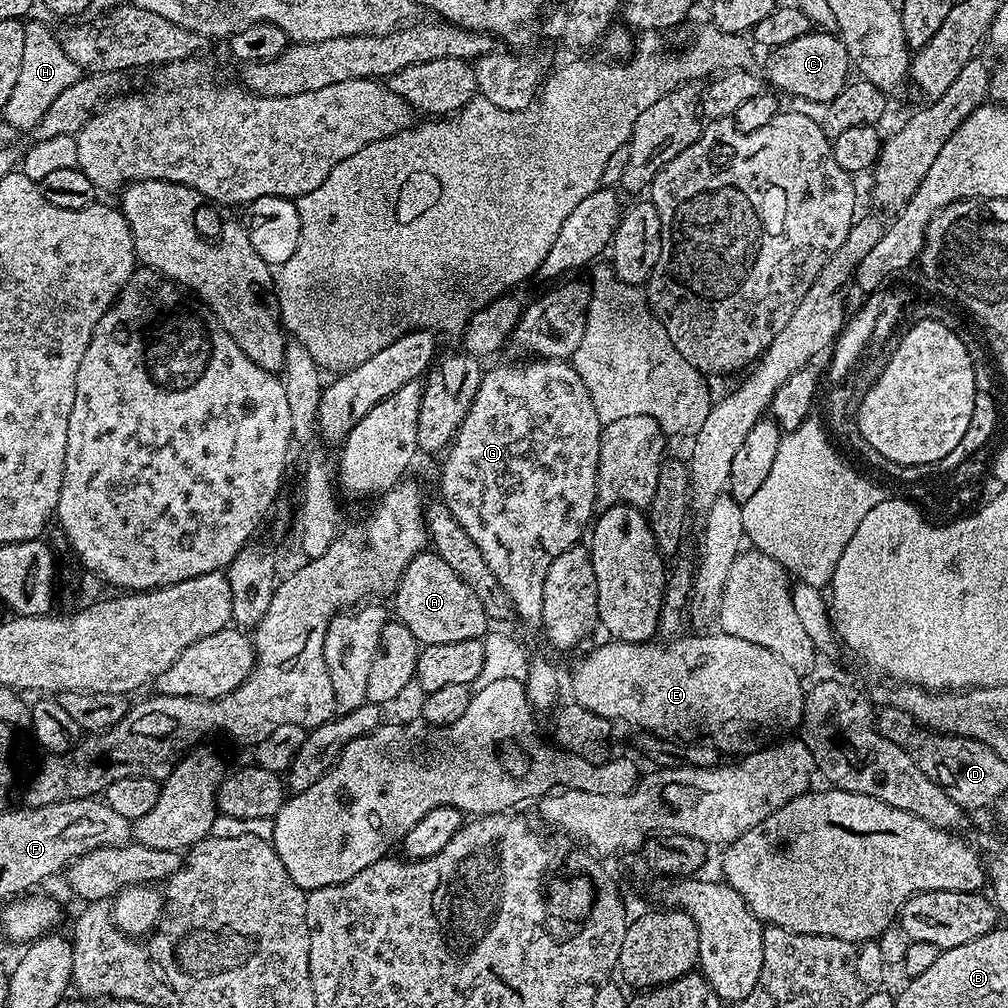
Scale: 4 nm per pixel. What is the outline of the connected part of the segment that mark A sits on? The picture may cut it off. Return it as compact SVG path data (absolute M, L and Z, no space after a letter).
M431 550L418 553L406 566L394 593L395 600L395 619L403 622L421 645L479 640L490 628L490 617L484 612L478 594Z

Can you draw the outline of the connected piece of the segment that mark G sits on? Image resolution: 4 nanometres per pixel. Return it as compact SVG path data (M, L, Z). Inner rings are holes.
M532 362L525 368L492 368L483 373L478 386L478 394L461 422L460 428L443 457L444 469L440 472L440 492L445 504L448 505L450 514L470 534L472 541L482 550L482 558L490 570L490 574L500 585L501 592L510 601L511 607L520 612L528 612L537 607L540 602L541 582L545 578L545 572L550 562L573 547L580 536L580 520L591 521L594 516L596 504L596 462L600 449L600 430L602 421L592 409L592 402L588 399L588 392L581 384L575 369L568 362Z

